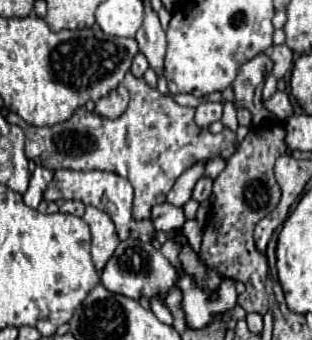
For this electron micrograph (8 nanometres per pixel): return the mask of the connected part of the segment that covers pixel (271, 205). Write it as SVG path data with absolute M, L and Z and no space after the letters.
M279 121L251 127L249 135L241 141L233 159L227 161L227 167L213 183L213 195L215 195L213 219L211 227L205 229L203 233L201 253L199 255L193 253L181 231L169 233L169 237L175 235L175 239L181 243L181 253L179 253L181 265L191 275L197 275L197 283L201 283L201 287L207 287L205 267L215 267L221 277L245 283L247 289L241 295L239 303L243 309L255 313L265 313L269 303L263 283L267 277L267 259L255 249L253 229L261 219L265 219L277 207L281 199L281 187L273 177L273 165L275 159L281 157L283 153L287 153L287 143L285 143L285 129Z

